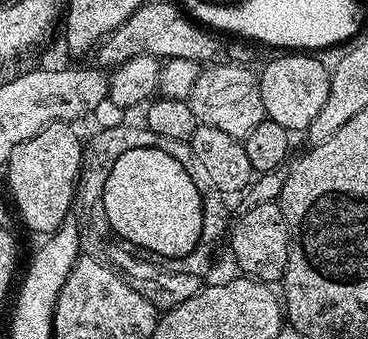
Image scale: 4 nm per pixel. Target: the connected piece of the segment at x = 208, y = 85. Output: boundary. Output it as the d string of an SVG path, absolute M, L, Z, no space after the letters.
M230 61L222 65L211 65L200 70L197 77L197 85L193 85L193 93L190 97L190 105L196 120L205 125L213 125L213 129L222 129L229 133L229 137L244 140L249 132L257 129L264 119L263 106L261 105L261 89L259 88L258 74L247 65L236 65Z

